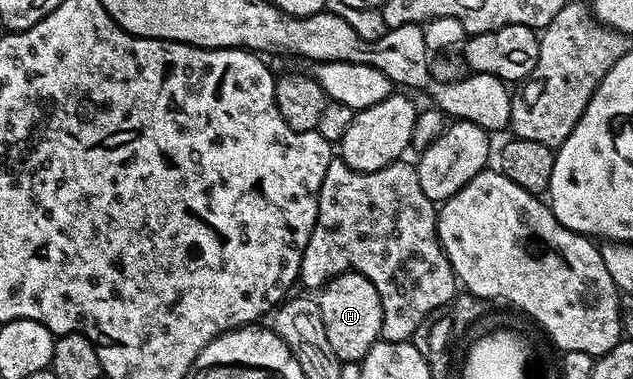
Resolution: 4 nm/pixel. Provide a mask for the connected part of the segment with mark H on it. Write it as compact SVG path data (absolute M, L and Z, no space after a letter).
M341 273L319 292L316 300L332 351L335 351L343 362L361 362L381 338L383 305L376 287L366 276L359 273Z

